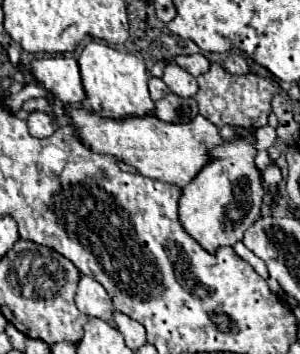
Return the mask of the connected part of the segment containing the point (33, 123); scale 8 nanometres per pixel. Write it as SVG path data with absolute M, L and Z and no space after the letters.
M33 111L29 113L29 119L27 119L27 127L29 127L29 133L37 139L43 139L43 137L49 137L55 133L55 123L53 119L47 115L47 113L41 113L41 111Z

